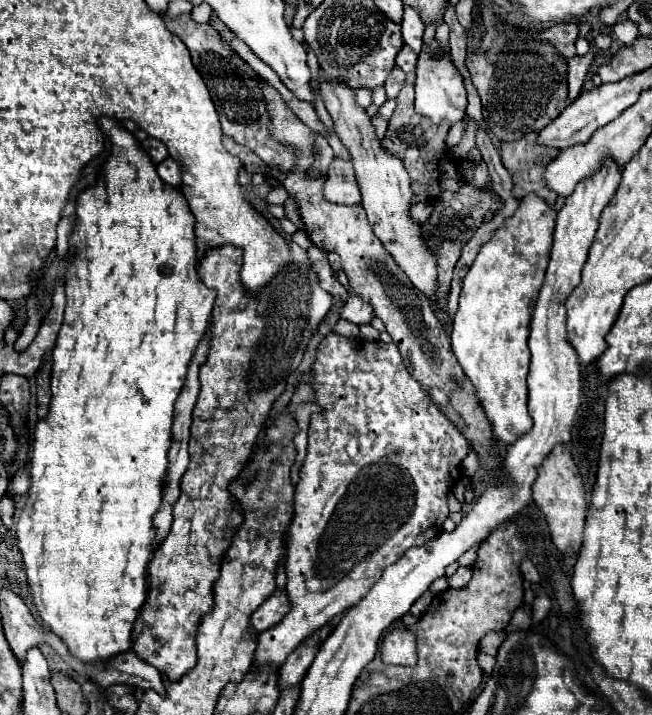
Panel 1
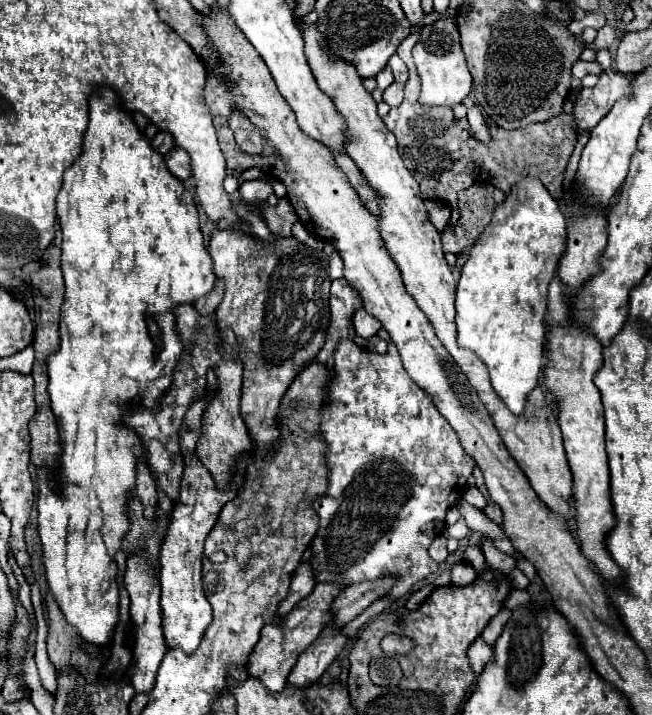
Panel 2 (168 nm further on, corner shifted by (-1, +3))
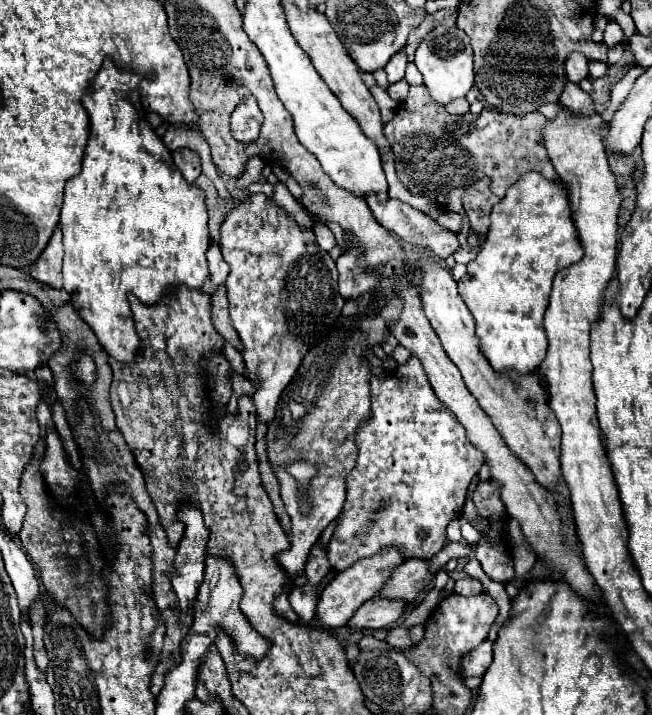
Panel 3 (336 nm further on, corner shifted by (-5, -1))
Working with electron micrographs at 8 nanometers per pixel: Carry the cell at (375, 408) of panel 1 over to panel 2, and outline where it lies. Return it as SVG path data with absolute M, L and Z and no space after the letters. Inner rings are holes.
M344 338L334 352L336 378L330 384L330 404L322 412L322 438L328 444L330 484L326 496L314 502L320 528L312 542L312 568L318 582L354 584L396 574L398 580L388 598L406 596L414 584L438 570L428 548L446 528L446 512L464 496L474 460L464 452L456 432L438 412L430 394L406 374L398 348L388 344L388 354L374 354Z

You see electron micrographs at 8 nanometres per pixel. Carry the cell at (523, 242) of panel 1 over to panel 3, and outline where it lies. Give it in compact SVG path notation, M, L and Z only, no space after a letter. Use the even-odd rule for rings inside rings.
M538 172L524 174L492 208L492 224L486 234L486 240L478 256L468 264L466 276L458 282L458 292L476 320L476 336L480 338L480 350L496 372L514 370L518 374L532 374L538 370L548 350L542 318L548 308L552 278L558 270L582 258L582 246L578 242L576 228L570 216L568 196L562 190L562 184L546 180Z

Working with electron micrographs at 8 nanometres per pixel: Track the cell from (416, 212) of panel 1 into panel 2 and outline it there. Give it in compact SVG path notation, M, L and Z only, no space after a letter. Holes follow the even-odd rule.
M424 200L426 204L426 210L428 210L428 216L430 216L430 222L434 224L434 228L438 232L442 232L450 220L450 206L446 202L440 202L440 200Z

